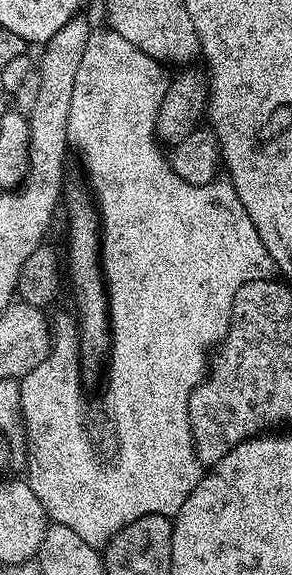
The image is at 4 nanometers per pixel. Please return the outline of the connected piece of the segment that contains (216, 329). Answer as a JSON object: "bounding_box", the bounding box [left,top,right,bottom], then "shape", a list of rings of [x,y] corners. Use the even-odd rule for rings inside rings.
{"bounding_box":[19,28,273,548],"shape":[[[110,28],[96,29],[89,36],[89,44],[85,44],[85,56],[81,56],[81,64],[77,68],[77,78],[74,81],[73,100],[70,101],[68,141],[75,150],[79,149],[79,158],[83,161],[84,168],[87,169],[88,180],[91,181],[92,192],[90,193],[97,203],[103,278],[107,281],[107,296],[111,311],[111,353],[105,363],[107,387],[103,390],[103,439],[99,439],[87,423],[87,398],[83,395],[85,374],[79,361],[79,327],[70,313],[69,315],[59,314],[56,318],[50,319],[51,351],[49,356],[45,356],[45,360],[41,360],[41,364],[37,364],[37,368],[33,368],[33,372],[29,372],[19,382],[21,430],[22,433],[27,433],[26,482],[36,493],[44,512],[54,525],[64,526],[72,532],[77,532],[77,536],[85,540],[85,544],[96,548],[106,547],[107,542],[113,536],[117,536],[117,532],[121,532],[121,528],[133,524],[133,520],[141,520],[141,516],[146,514],[174,516],[181,508],[181,504],[189,500],[189,492],[197,488],[197,484],[205,473],[205,467],[200,462],[193,444],[191,421],[189,420],[189,396],[207,377],[209,355],[213,348],[218,347],[228,335],[231,312],[235,306],[235,297],[239,289],[258,278],[271,278],[273,274],[273,263],[269,252],[265,244],[261,244],[261,236],[257,236],[257,228],[253,228],[253,220],[249,220],[249,212],[245,212],[230,181],[216,180],[204,186],[194,186],[181,180],[181,176],[177,176],[177,172],[171,170],[171,159],[155,136],[157,112],[161,108],[161,100],[165,96],[169,81],[168,75],[163,75],[163,71],[165,71],[164,67],[157,59],[150,58],[145,52],[141,52],[141,49],[134,47],[117,32]]]}

